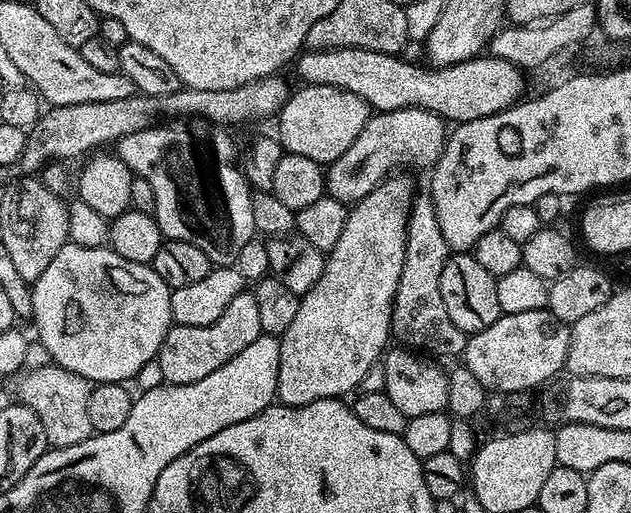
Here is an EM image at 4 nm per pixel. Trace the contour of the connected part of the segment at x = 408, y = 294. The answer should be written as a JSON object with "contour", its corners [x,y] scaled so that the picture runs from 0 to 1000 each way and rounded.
{"contour":[[[659,380],[645,435],[645,503],[626,575],[620,643],[634,673],[689,698],[732,696],[743,661],[742,649],[732,647],[718,620],[712,620],[712,604],[705,604],[705,587],[699,581],[699,526],[705,526],[705,511],[713,497],[715,481],[699,452],[693,409],[681,380]]]}

